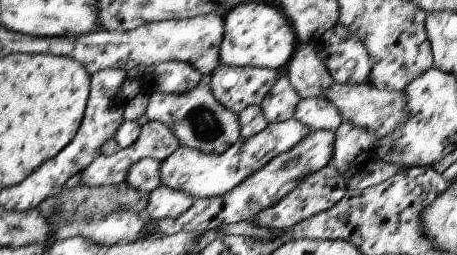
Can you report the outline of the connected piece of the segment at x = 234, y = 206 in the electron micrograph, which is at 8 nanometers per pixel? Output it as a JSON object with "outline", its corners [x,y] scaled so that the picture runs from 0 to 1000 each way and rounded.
{"outline":[[[687,510],[663,537],[646,573],[630,592],[597,616],[582,647],[575,647],[560,678],[527,710],[492,761],[462,776],[425,776],[422,800],[387,855],[365,851],[354,863],[337,863],[326,875],[322,914],[333,933],[352,933],[389,910],[431,914],[455,902],[473,902],[484,882],[521,875],[556,855],[565,831],[600,804],[611,780],[632,761],[661,702],[674,682],[705,663],[726,635],[733,514]]]}

